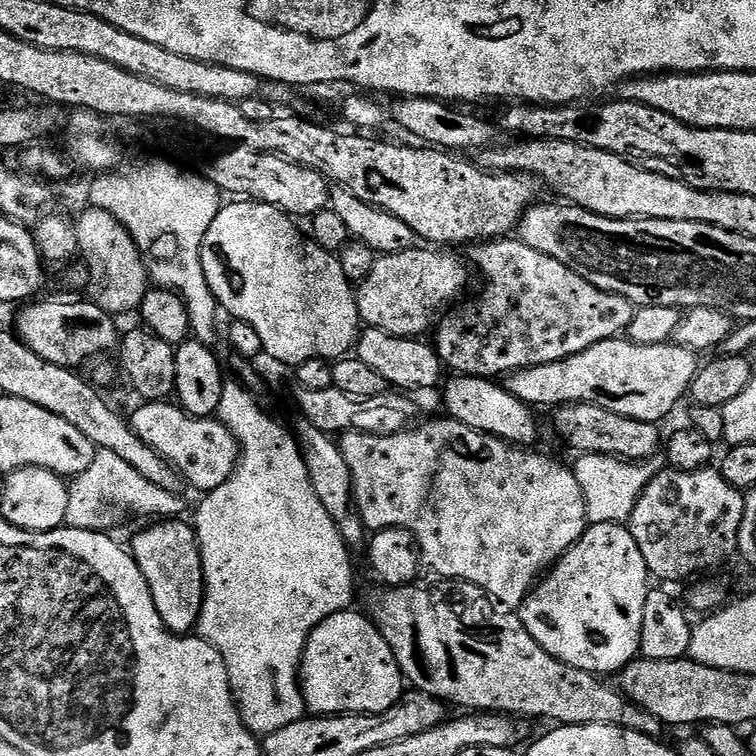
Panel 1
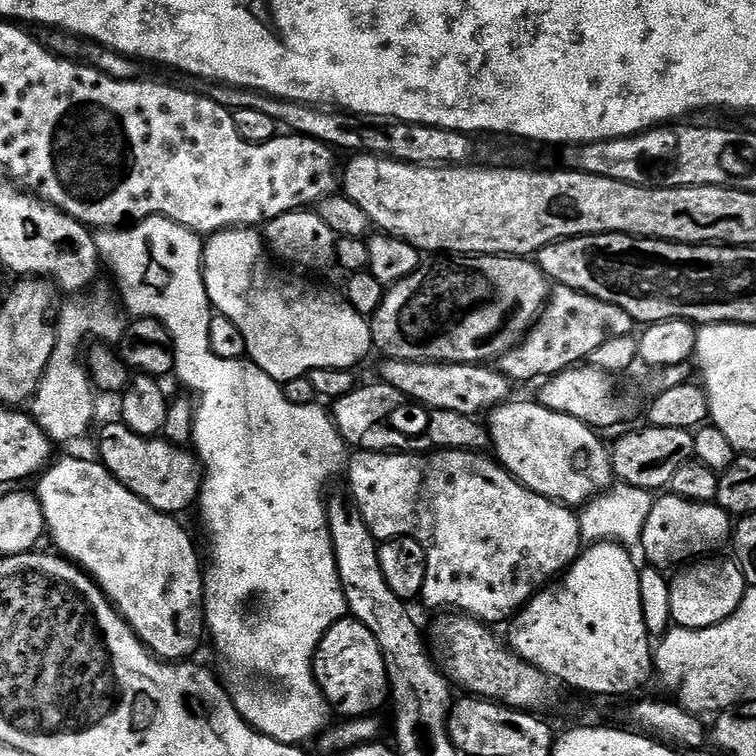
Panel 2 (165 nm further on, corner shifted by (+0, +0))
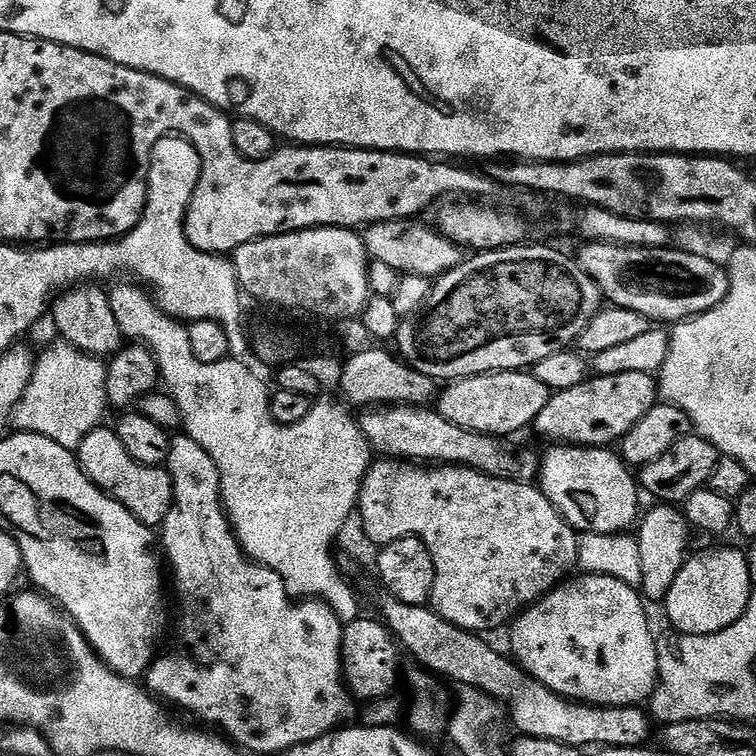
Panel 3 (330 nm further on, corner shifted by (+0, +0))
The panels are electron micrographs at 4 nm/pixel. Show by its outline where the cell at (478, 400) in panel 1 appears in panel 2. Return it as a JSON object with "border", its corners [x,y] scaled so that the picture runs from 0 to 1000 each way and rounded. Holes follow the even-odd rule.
{"border":[[[683,528],[649,541],[643,567],[655,607],[687,640],[762,675],[811,639],[810,604],[802,587],[788,578],[790,567],[754,553],[754,548],[738,548],[708,528]]]}

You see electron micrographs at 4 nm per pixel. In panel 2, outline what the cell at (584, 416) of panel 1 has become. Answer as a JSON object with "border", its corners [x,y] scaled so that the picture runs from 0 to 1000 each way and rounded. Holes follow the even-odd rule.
{"border":[[[851,565],[843,571],[831,571],[827,577],[817,578],[807,587],[811,631],[819,639],[844,643],[856,651],[882,647],[897,623],[897,616],[917,607],[918,575],[911,569]]]}

